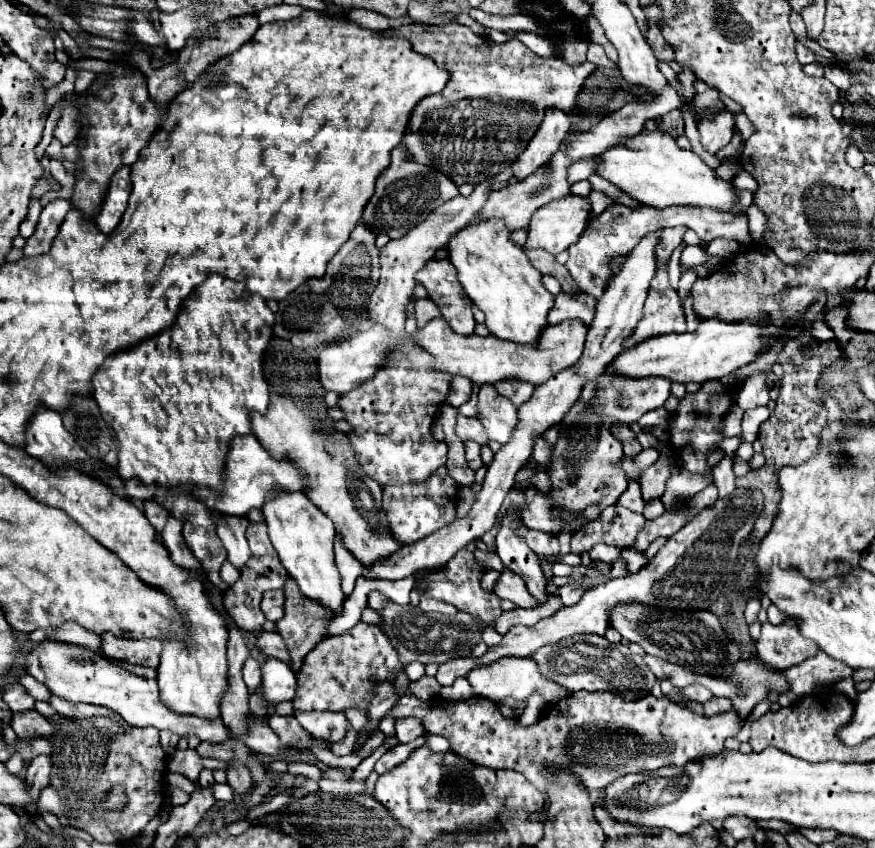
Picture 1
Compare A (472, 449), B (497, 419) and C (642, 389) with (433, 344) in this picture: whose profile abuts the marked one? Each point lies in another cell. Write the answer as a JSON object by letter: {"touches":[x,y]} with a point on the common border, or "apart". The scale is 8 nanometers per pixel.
{"A":"apart","B":{"touches":[487,384]},"C":"apart"}

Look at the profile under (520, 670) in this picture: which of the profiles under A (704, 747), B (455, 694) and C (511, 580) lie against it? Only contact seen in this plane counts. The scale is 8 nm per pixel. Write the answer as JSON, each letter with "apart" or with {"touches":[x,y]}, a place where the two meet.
{"A":{"touches":[485,697]},"B":{"touches":[471,686]},"C":"apart"}

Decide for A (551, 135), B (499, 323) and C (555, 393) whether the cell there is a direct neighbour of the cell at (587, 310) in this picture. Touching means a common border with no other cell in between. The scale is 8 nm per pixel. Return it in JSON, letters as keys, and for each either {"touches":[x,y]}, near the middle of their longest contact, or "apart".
{"A":"apart","B":{"touches":[549,311]},"C":{"touches":[594,311]}}

